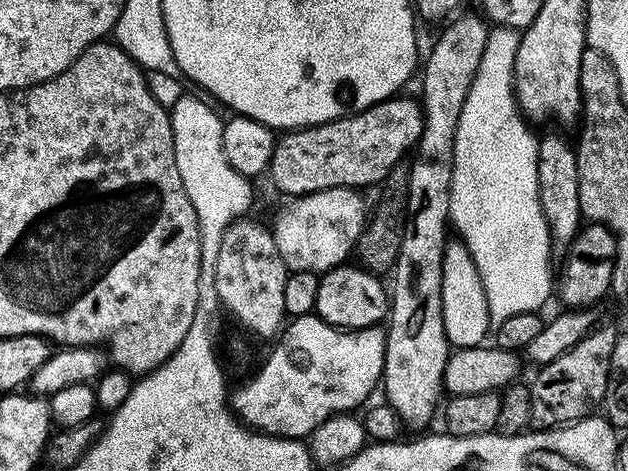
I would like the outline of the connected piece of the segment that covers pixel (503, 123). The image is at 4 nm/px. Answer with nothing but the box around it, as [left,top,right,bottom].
[450,26,554,323]

